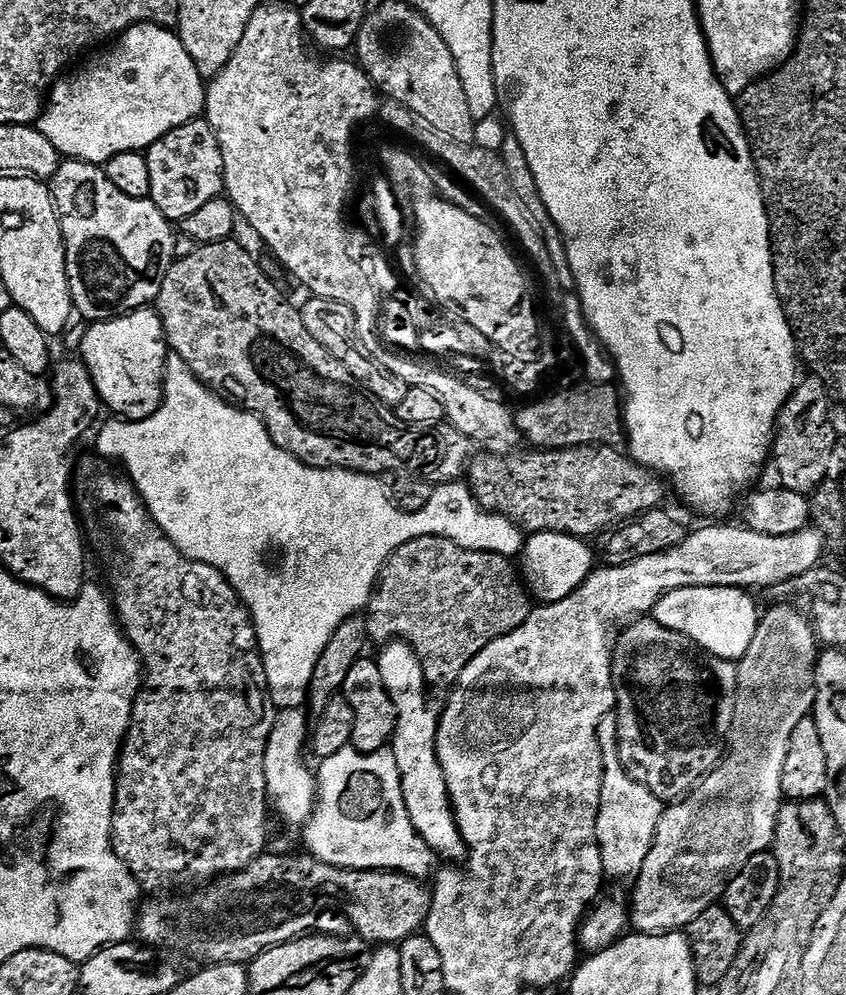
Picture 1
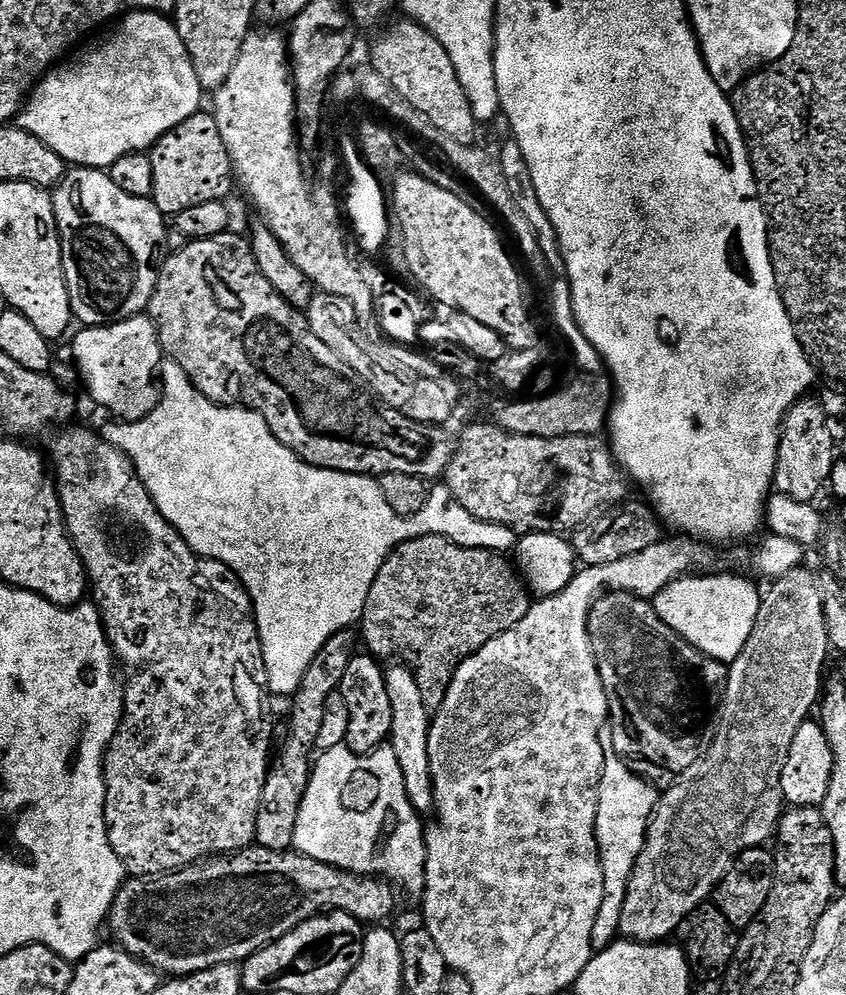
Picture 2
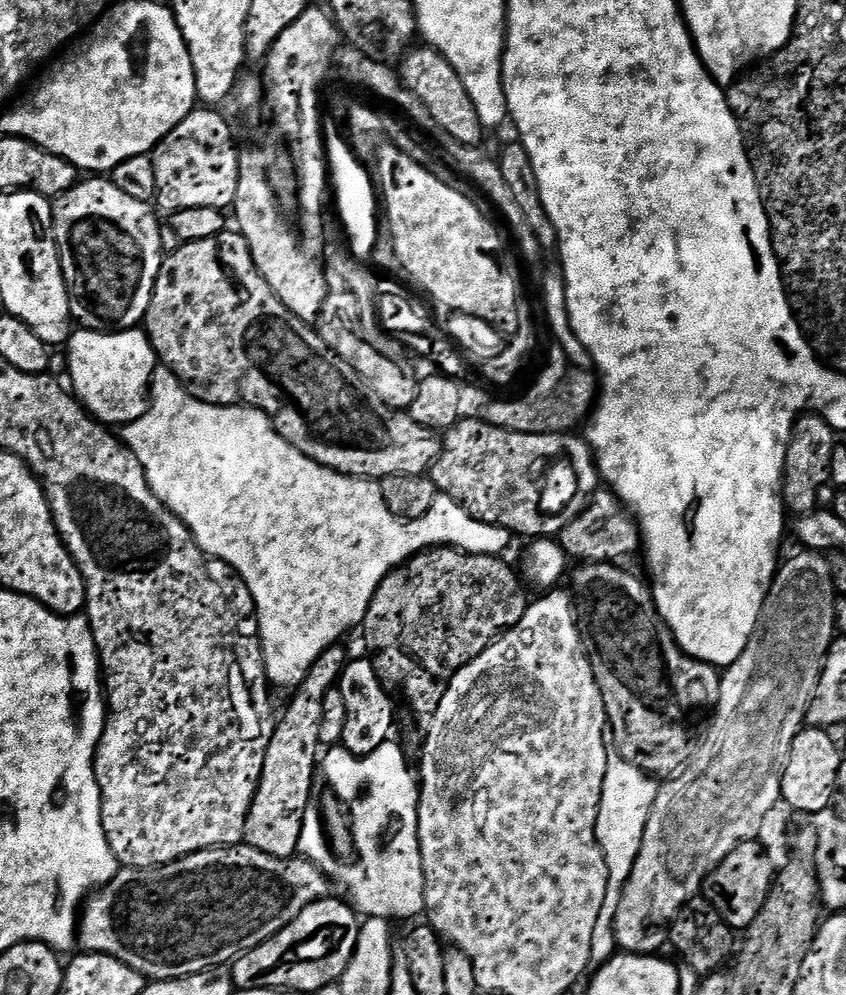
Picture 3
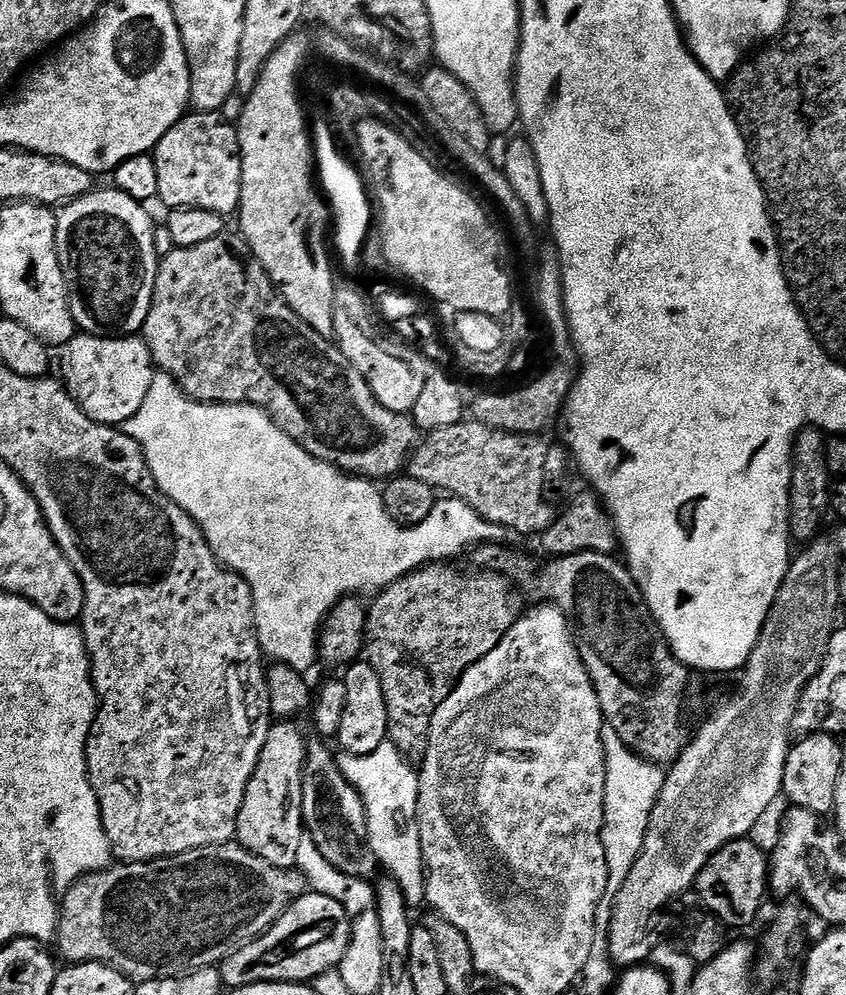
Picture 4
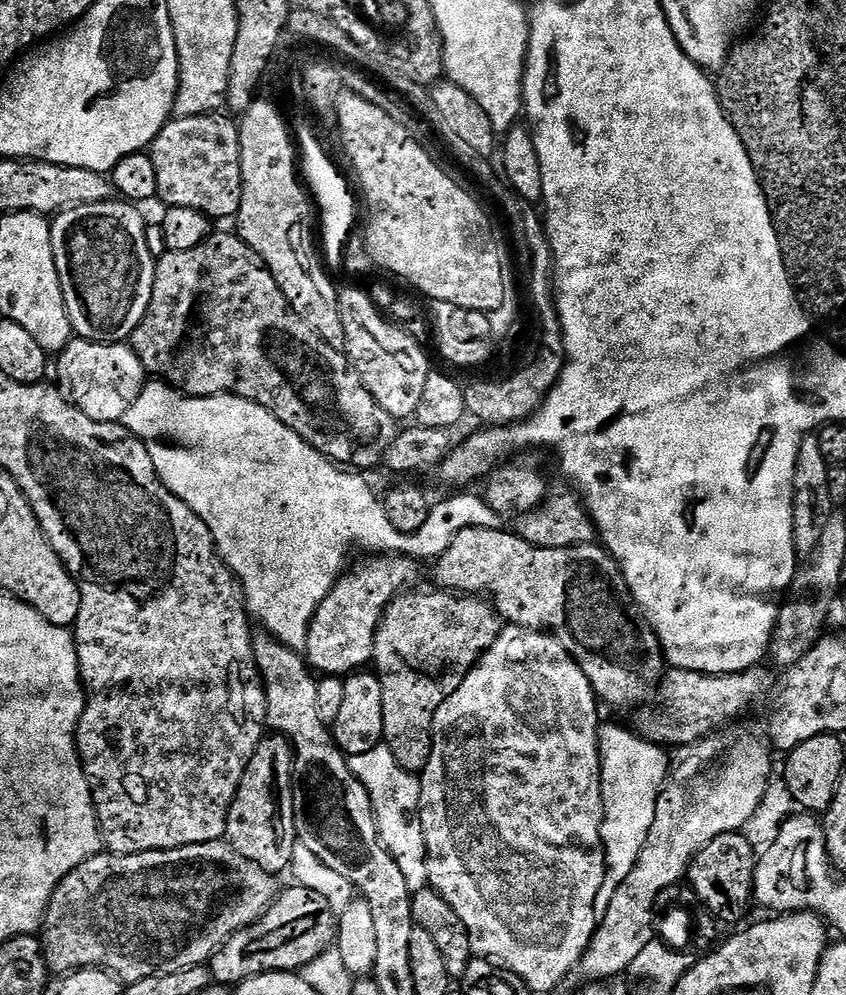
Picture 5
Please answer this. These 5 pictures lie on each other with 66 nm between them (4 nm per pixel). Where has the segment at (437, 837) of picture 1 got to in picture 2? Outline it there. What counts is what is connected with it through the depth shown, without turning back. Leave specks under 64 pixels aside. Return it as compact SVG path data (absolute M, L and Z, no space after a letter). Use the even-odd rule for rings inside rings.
M407 666L388 668L386 672L386 690L390 694L392 711L392 734L390 746L402 766L402 782L406 782L408 801L421 814L433 811L436 799L432 789L430 774L430 750L428 749L428 730L430 727L430 710L424 705L422 690L418 690L416 676Z

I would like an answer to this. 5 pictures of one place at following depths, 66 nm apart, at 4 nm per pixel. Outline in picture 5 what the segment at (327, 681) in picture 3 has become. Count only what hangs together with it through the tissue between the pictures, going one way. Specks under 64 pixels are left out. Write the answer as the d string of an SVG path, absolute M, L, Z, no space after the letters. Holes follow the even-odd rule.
M266 734L254 750L254 758L242 774L234 802L228 811L227 843L242 858L248 858L262 870L273 874L287 869L298 843L292 789L292 744L279 734Z

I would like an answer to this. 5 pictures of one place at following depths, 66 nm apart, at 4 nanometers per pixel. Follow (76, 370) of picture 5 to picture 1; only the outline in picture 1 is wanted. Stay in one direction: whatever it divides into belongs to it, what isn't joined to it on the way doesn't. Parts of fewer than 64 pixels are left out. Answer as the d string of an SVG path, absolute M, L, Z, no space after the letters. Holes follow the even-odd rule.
M155 307L139 308L112 320L98 320L87 327L79 355L90 370L101 405L129 422L153 416L164 401L164 367L170 355Z

